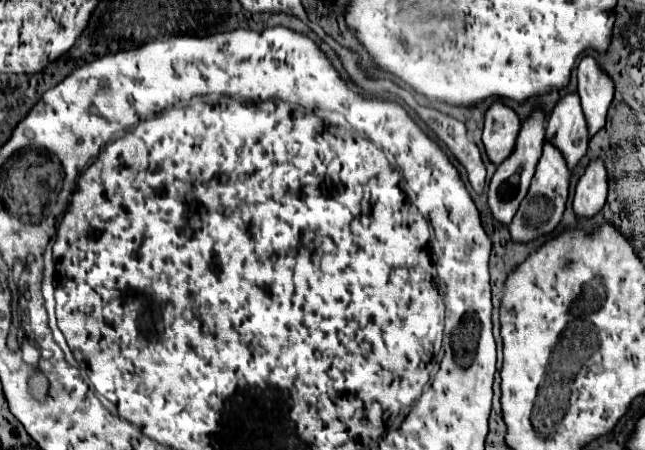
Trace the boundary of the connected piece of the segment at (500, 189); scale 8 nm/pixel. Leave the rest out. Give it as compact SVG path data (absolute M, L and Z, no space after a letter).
M534 111L530 115L530 119L522 125L520 129L520 135L518 135L518 141L516 141L516 147L512 151L512 155L498 165L496 173L492 175L490 179L490 187L488 187L488 207L490 207L490 213L492 217L502 223L502 225L508 225L514 217L514 213L518 211L518 205L520 201L524 199L528 187L530 187L530 181L532 181L532 175L536 171L536 163L542 155L542 147L544 147L544 113L542 111Z

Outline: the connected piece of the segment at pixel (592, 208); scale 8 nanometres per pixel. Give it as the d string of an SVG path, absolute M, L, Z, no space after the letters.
M592 161L576 185L574 195L574 213L576 217L592 219L606 203L608 191L608 173L602 161Z

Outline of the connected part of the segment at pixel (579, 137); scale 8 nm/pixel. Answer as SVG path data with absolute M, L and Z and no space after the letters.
M564 95L554 107L548 125L546 141L550 141L566 157L566 167L572 171L588 149L588 127L578 95Z

